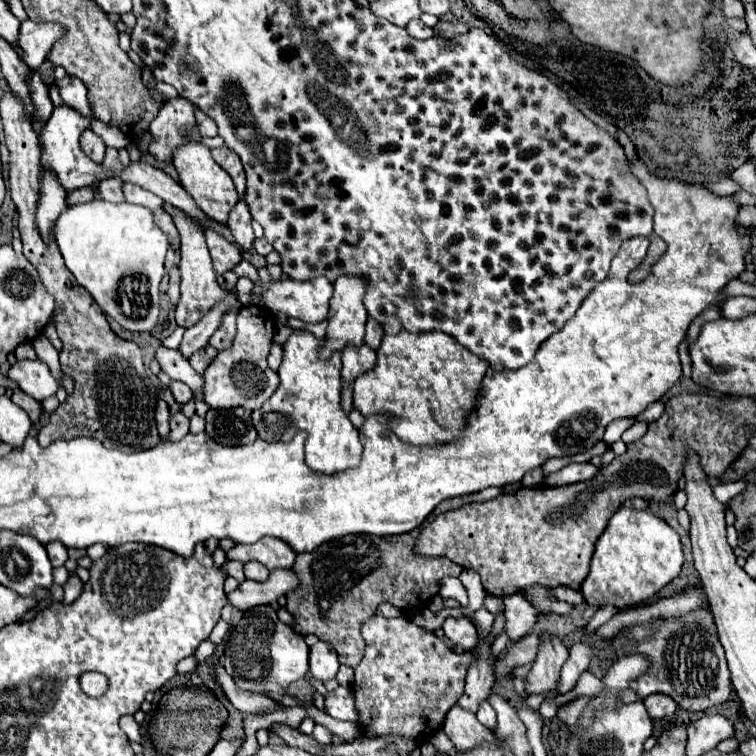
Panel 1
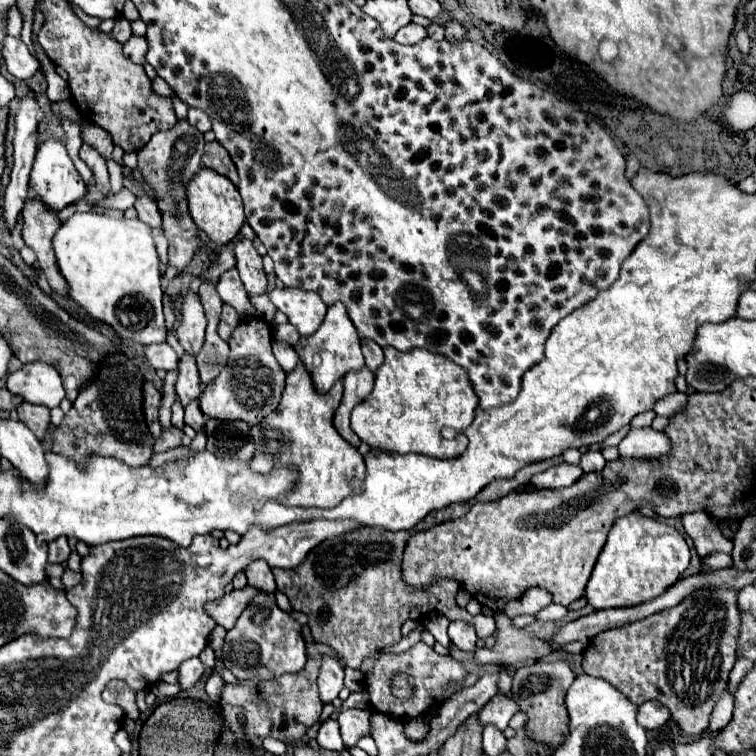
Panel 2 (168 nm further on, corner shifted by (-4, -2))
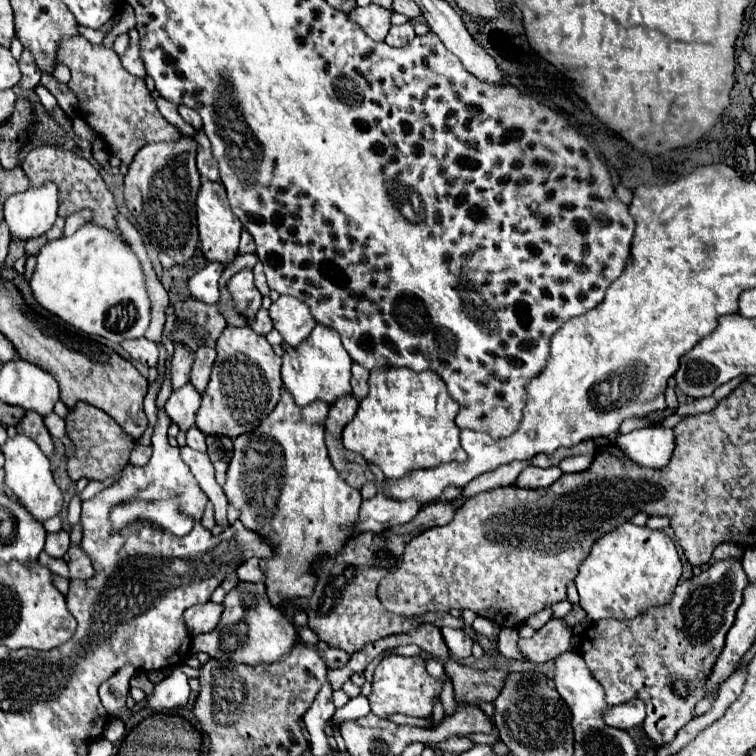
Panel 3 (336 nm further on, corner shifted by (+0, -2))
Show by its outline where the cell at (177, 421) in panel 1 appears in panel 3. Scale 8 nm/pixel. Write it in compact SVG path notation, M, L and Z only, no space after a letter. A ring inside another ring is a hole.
M136 446L132 450L132 456L130 456L130 462L132 466L144 466L152 456L152 446Z

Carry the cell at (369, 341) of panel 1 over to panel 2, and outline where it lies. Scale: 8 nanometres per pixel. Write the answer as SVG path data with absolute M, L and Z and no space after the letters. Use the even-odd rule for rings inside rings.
M362 340L362 352L366 358L366 366L376 372L376 368L384 362L384 352L374 340Z

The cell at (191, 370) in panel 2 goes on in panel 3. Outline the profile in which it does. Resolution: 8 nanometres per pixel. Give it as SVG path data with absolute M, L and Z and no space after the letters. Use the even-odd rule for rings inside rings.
M186 384L184 388L172 392L172 396L166 402L166 414L182 432L188 432L188 428L194 426L194 416L200 408L200 394L194 390L192 384Z

